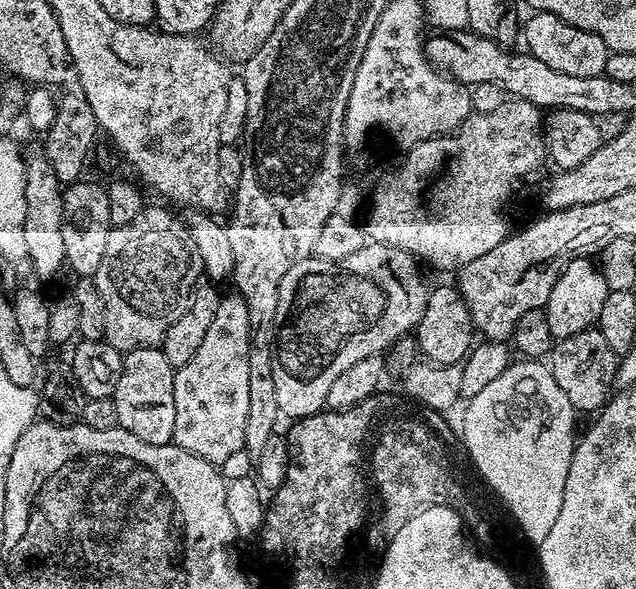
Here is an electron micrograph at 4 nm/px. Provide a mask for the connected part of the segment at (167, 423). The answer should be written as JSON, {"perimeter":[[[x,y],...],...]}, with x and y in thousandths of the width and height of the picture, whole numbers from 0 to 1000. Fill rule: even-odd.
{"perimeter":[[[208,591],[195,604],[190,643],[184,643],[184,664],[178,676],[186,727],[215,739],[215,745],[228,752],[270,754],[275,747],[272,718],[278,711],[278,691],[272,691],[275,630],[277,621],[259,610],[255,591]]]}

